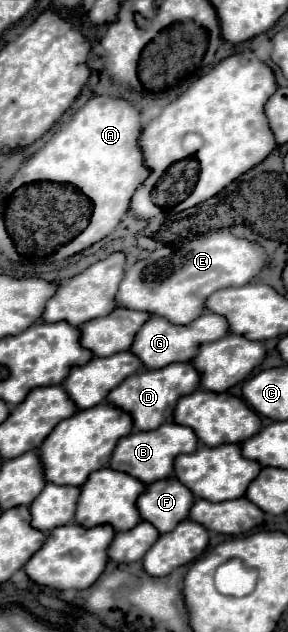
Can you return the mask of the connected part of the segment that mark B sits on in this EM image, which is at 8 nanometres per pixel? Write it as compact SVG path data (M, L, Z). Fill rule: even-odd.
M163 423L159 429L153 429L153 431L133 431L131 435L123 437L115 447L111 457L111 467L123 473L129 473L139 481L143 481L145 485L149 485L169 477L173 473L175 457L181 453L193 453L197 449L197 443L199 439L195 431L191 427L177 425L177 423Z

